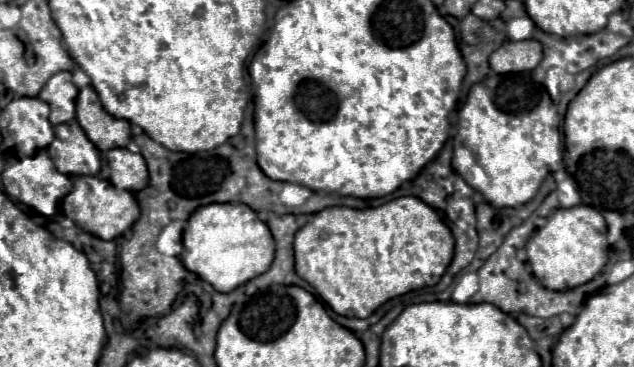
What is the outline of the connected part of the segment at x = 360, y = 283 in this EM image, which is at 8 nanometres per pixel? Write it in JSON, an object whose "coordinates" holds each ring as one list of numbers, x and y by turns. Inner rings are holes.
{"coordinates":[[403,196,365,210,325,208,297,232,293,248,297,274,317,290,333,312,369,318,391,298,435,286,453,258,455,238,433,208,415,196]]}

